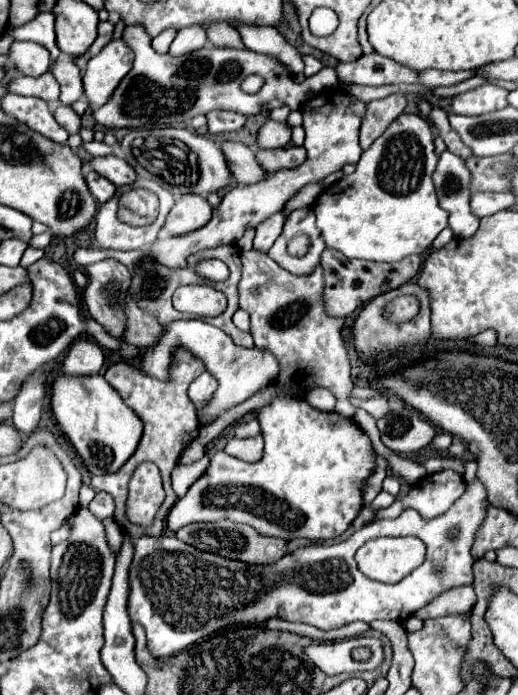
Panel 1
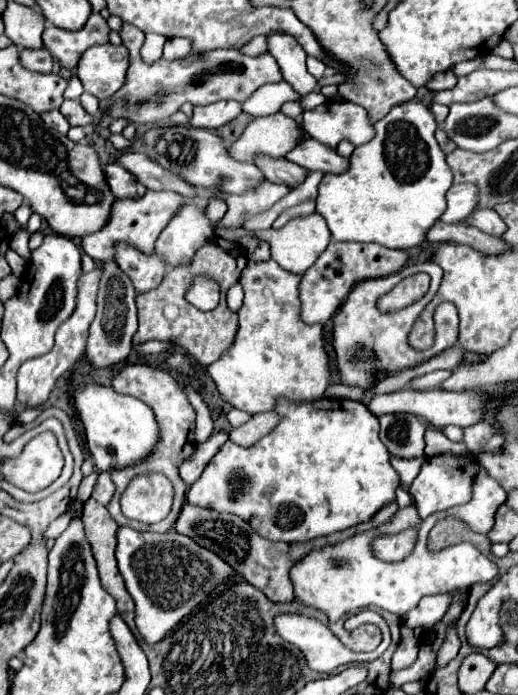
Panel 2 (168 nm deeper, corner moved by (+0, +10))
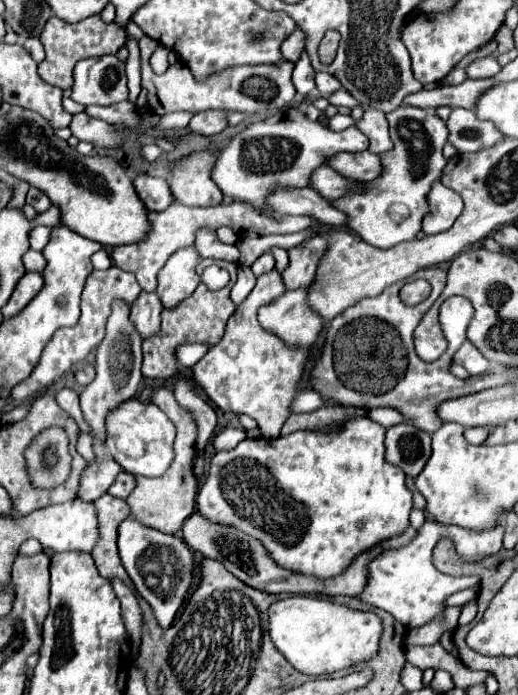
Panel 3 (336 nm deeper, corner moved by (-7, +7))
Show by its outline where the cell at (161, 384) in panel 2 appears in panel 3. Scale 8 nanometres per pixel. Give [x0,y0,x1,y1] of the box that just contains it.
[127,387,197,533]

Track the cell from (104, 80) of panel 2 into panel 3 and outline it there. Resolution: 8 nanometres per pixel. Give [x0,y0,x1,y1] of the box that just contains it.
[71,55,127,105]

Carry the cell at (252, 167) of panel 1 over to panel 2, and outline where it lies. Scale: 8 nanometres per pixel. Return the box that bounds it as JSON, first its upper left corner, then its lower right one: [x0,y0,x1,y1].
[252,154,306,188]

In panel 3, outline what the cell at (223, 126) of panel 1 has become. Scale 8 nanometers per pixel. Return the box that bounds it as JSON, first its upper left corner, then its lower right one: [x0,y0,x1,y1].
[189,111,227,135]

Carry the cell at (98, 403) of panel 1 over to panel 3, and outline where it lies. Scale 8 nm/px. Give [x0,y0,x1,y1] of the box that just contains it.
[105,399,175,477]

